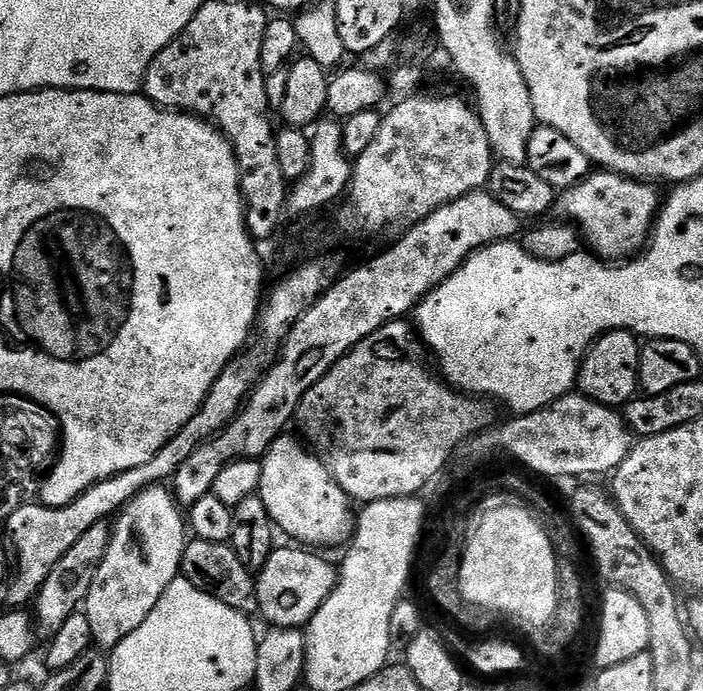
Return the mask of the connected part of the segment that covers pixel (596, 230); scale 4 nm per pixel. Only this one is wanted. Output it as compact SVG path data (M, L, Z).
M593 170L585 180L559 193L554 212L560 215L557 217L561 221L579 229L587 247L601 260L624 262L643 252L649 243L662 207L662 196L656 192L659 191L643 180L631 180L617 172Z

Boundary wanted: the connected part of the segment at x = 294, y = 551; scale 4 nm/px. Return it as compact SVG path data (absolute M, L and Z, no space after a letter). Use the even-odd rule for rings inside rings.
M304 546L291 547L274 547L256 576L258 612L269 620L267 623L273 628L303 629L336 589L338 568L335 563L323 560L319 551Z

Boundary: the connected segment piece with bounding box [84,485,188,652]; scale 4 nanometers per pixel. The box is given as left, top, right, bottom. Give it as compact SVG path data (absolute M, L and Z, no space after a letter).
M165 485L148 487L142 494L136 495L117 515L109 535L106 557L94 576L90 594L84 603L93 643L99 649L110 652L149 617L158 599L179 577L181 558L187 541L188 532L183 511L176 503L171 489Z

